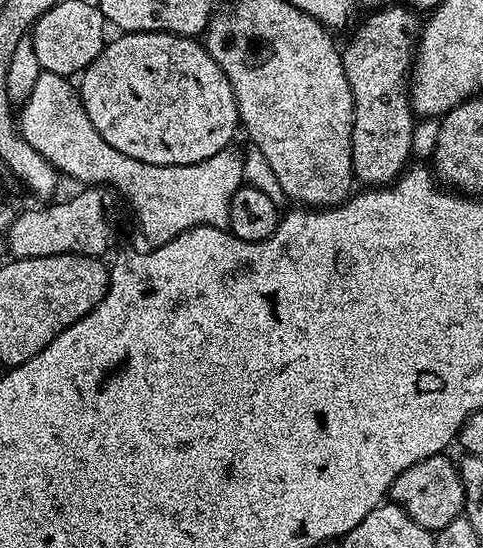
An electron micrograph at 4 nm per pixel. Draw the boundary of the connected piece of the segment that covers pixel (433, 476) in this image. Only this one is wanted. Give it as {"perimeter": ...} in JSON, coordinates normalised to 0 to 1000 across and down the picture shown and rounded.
{"perimeter":[[[903,827],[834,859],[805,891],[812,920],[826,923],[867,962],[903,969],[925,962],[934,947],[963,932],[963,891],[954,880],[952,854],[921,827]]]}

